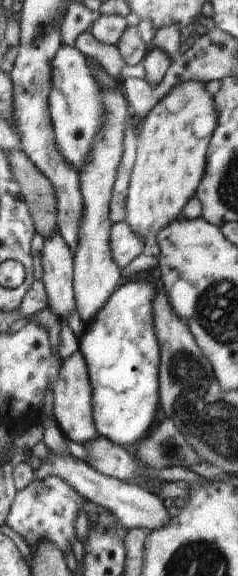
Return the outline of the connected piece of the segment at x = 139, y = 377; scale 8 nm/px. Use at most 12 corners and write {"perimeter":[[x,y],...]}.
{"perimeter":[[155,284],[85,325],[99,435],[133,450],[159,400]]}

